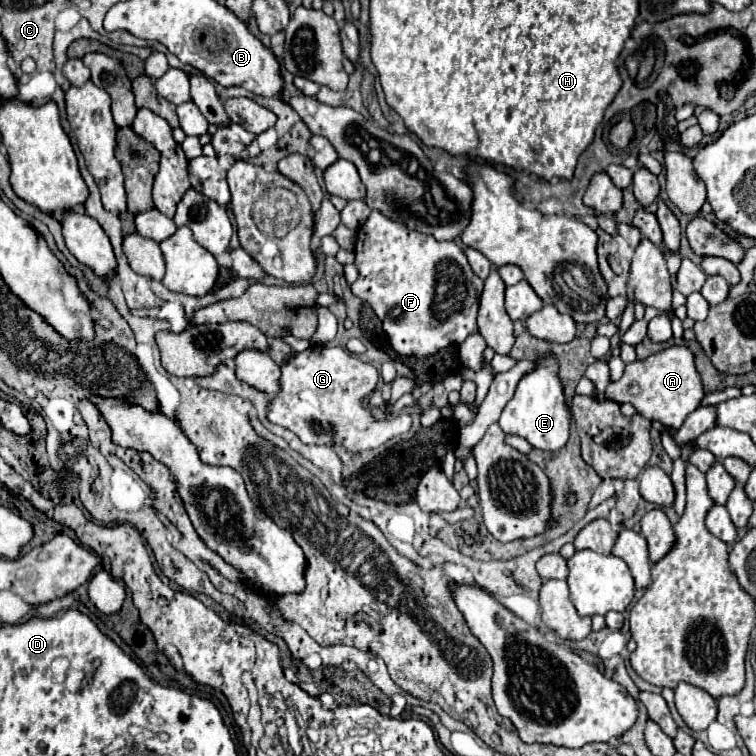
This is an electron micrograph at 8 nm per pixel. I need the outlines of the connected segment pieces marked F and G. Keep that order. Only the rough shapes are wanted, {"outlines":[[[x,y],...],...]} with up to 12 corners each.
{"outlines":[[[373,210],[351,292],[399,356],[479,332],[459,244]],[[313,346],[281,366],[269,420],[351,452],[411,430],[375,420],[375,366]]]}

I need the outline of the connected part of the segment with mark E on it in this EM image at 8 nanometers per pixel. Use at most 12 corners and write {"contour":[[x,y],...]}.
{"contour":[[553,354],[535,358],[499,426],[557,452],[569,410]]}

